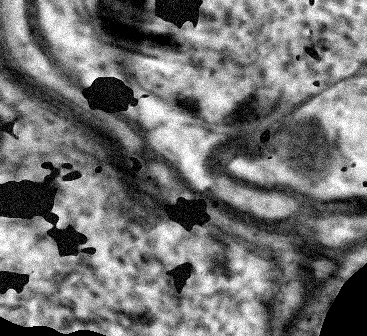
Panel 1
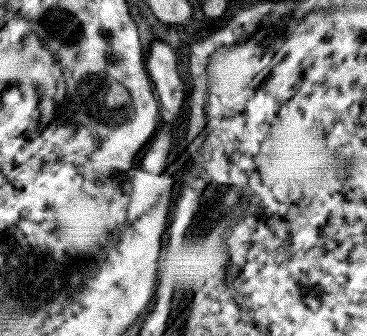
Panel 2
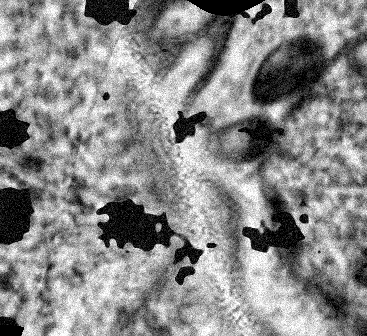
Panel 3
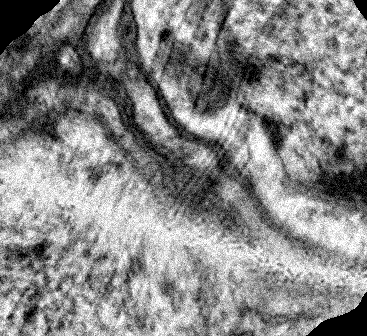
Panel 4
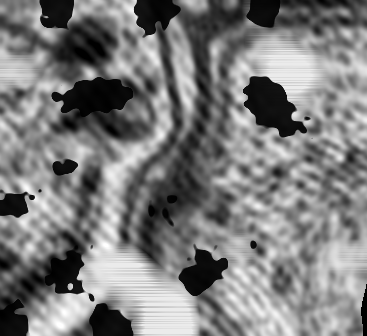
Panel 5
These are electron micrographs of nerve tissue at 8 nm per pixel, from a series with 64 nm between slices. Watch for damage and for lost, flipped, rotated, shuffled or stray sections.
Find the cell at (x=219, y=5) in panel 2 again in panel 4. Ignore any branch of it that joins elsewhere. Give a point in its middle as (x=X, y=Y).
(x=68, y=57)

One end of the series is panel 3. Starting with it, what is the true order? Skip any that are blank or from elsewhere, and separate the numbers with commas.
3, 5, 2, 4, 1

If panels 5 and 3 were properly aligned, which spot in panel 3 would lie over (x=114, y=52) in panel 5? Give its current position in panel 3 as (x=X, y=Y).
(x=254, y=95)

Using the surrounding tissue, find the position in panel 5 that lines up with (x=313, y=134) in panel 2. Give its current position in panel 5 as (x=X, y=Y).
(x=354, y=141)

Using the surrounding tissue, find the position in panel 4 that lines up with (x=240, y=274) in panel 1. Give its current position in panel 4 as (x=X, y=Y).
(x=85, y=156)

